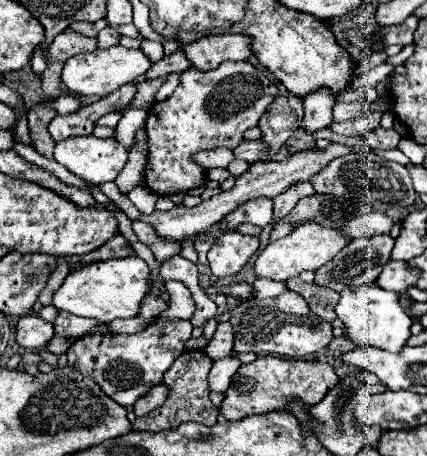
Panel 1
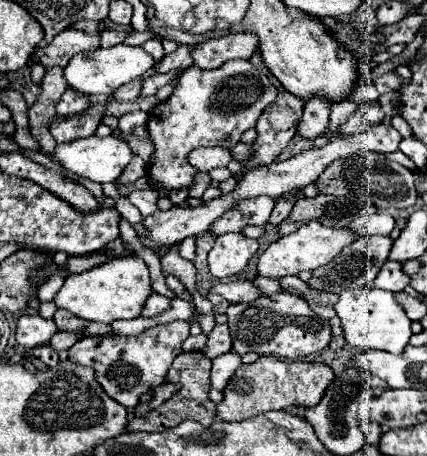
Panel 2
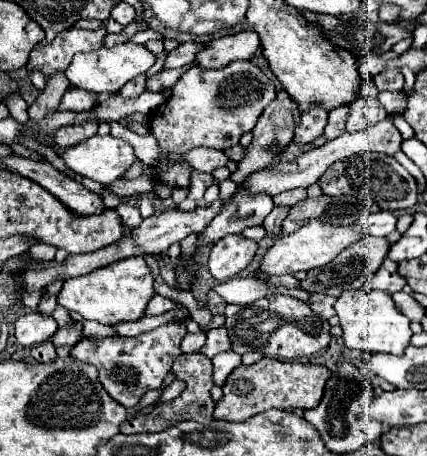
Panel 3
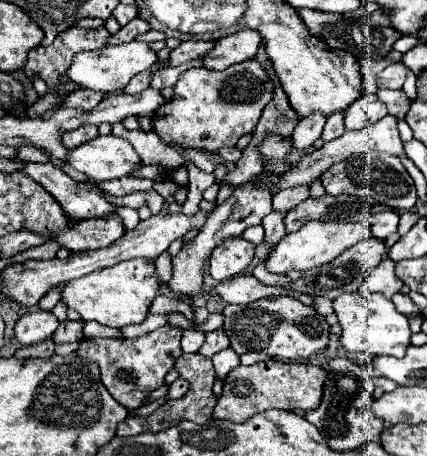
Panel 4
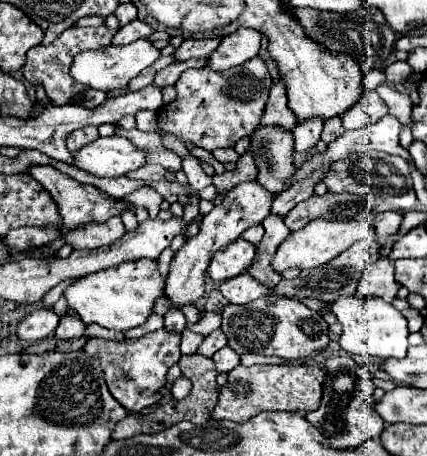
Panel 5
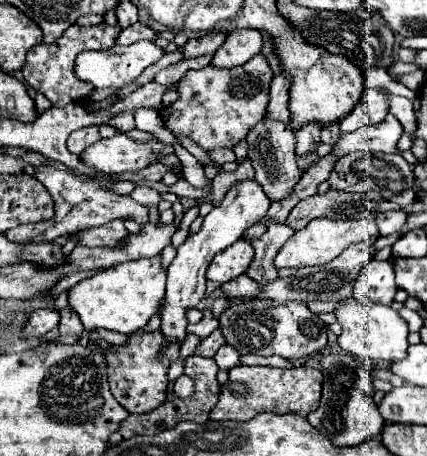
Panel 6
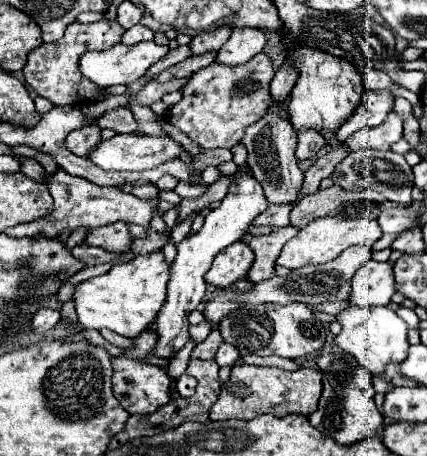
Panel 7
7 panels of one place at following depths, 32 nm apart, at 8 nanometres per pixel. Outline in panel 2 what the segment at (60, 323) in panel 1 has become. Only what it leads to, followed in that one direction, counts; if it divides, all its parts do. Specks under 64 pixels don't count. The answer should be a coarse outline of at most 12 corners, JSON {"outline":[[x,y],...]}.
{"outline":[[56,310],[54,322],[58,330],[84,332],[84,320],[68,310]]}

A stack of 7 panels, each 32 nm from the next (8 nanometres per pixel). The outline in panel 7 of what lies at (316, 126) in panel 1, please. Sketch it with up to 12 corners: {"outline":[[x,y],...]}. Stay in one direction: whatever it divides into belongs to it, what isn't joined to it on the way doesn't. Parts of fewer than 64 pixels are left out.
{"outline":[[316,130],[298,134],[296,160],[308,160],[330,144]]}

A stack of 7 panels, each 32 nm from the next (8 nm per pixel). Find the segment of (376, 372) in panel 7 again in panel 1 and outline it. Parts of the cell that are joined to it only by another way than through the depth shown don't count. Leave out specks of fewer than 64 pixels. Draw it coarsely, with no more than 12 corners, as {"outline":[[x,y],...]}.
{"outline":[[340,292],[336,314],[356,346],[400,352],[410,316],[396,292]]}

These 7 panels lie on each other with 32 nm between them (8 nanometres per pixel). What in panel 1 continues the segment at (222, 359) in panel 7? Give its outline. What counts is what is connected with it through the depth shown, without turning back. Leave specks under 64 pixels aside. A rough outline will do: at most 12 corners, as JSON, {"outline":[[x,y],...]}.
{"outline":[[236,354],[216,360],[210,376],[210,390],[226,392],[240,368]]}

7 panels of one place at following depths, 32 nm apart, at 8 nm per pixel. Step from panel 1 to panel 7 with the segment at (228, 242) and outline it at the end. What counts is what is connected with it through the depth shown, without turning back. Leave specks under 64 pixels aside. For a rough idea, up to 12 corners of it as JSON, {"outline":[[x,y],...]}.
{"outline":[[236,242],[212,262],[204,280],[216,288],[244,280],[254,252]]}

